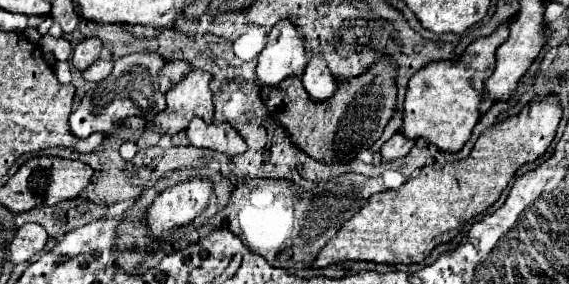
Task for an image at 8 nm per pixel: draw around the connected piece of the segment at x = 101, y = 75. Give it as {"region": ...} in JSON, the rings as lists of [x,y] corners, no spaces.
{"region":[[[98,59],[98,61],[92,63],[88,69],[82,71],[82,77],[84,77],[86,81],[98,83],[98,81],[102,81],[102,79],[106,79],[106,77],[110,75],[112,65],[114,65],[114,63],[112,63],[110,59]]]}

